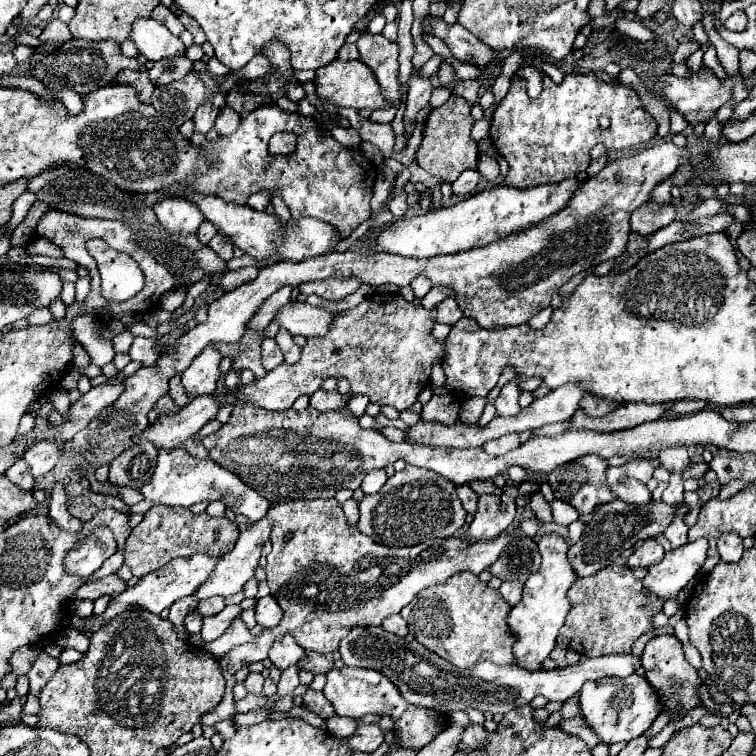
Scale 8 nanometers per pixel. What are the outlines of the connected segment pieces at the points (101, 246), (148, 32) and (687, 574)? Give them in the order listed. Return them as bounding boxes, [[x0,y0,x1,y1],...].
[[85,238,145,302],[131,18,185,62],[643,538,709,600]]

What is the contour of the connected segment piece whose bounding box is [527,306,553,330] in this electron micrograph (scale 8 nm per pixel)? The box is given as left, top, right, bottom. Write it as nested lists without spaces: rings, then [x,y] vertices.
[[[549,306],[531,318],[527,324],[529,324],[531,328],[535,328],[535,330],[541,330],[541,328],[547,326],[547,322],[551,320],[552,314],[553,308]]]

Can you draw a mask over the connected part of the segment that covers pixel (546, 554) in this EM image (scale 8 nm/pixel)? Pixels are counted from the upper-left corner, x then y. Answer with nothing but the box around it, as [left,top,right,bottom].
[509,534,577,670]

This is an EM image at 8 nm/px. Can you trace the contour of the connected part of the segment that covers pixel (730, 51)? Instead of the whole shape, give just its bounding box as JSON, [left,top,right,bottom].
[705,12,739,76]

